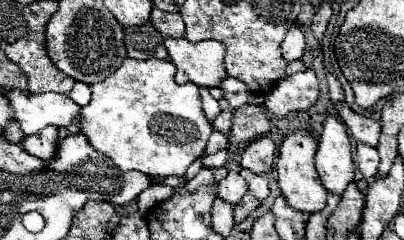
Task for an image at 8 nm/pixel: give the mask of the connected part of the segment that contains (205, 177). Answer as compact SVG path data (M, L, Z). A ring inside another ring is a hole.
M203 168L187 186L189 186L189 190L197 190L201 184L215 184L213 182L213 174L211 174L209 168Z

